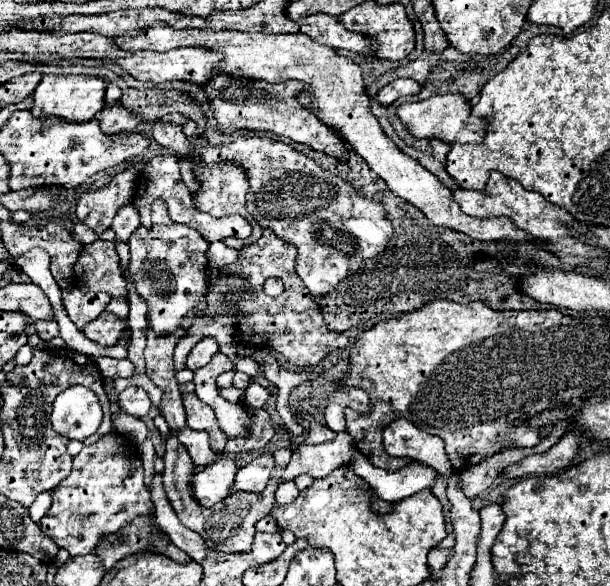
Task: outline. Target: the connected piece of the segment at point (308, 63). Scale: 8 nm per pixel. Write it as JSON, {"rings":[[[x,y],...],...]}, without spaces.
{"rings":[[[154,24],[150,28],[144,28],[136,36],[118,36],[116,44],[120,48],[154,48],[158,52],[168,52],[170,48],[180,46],[206,46],[216,48],[224,52],[224,68],[220,68],[222,74],[230,76],[242,76],[248,80],[266,80],[276,82],[276,78],[298,78],[306,82],[308,88],[302,90],[298,100],[306,106],[310,106],[326,124],[340,130],[340,134],[354,146],[354,150],[368,162],[368,166],[388,184],[388,188],[414,204],[424,216],[444,228],[452,228],[456,232],[462,232],[474,240],[482,242],[514,242],[514,244],[534,244],[530,242],[528,234],[506,216],[498,218],[474,218],[462,212],[460,204],[452,200],[450,190],[424,166],[420,166],[412,156],[404,154],[380,128],[376,116],[370,110],[370,98],[366,94],[364,82],[362,82],[362,70],[356,62],[352,62],[348,56],[338,54],[332,46],[324,46],[314,42],[310,36],[304,34],[264,34],[264,32],[238,32],[238,30],[208,30],[208,28],[184,28],[174,30],[168,24]]]}

